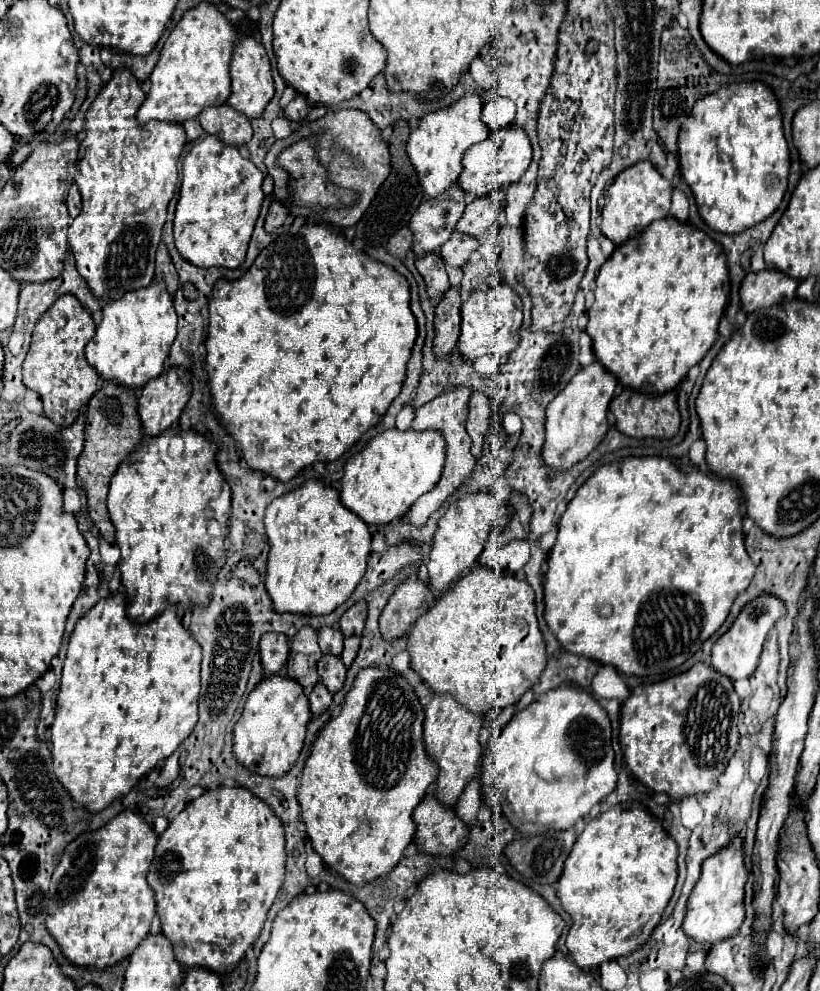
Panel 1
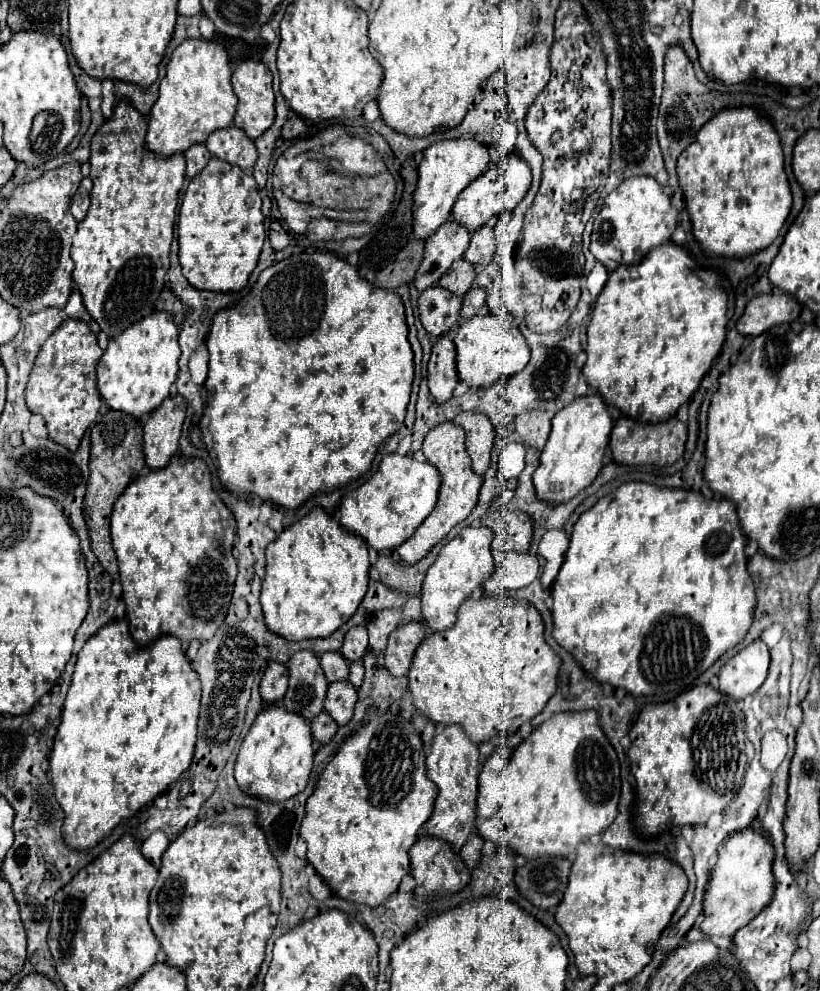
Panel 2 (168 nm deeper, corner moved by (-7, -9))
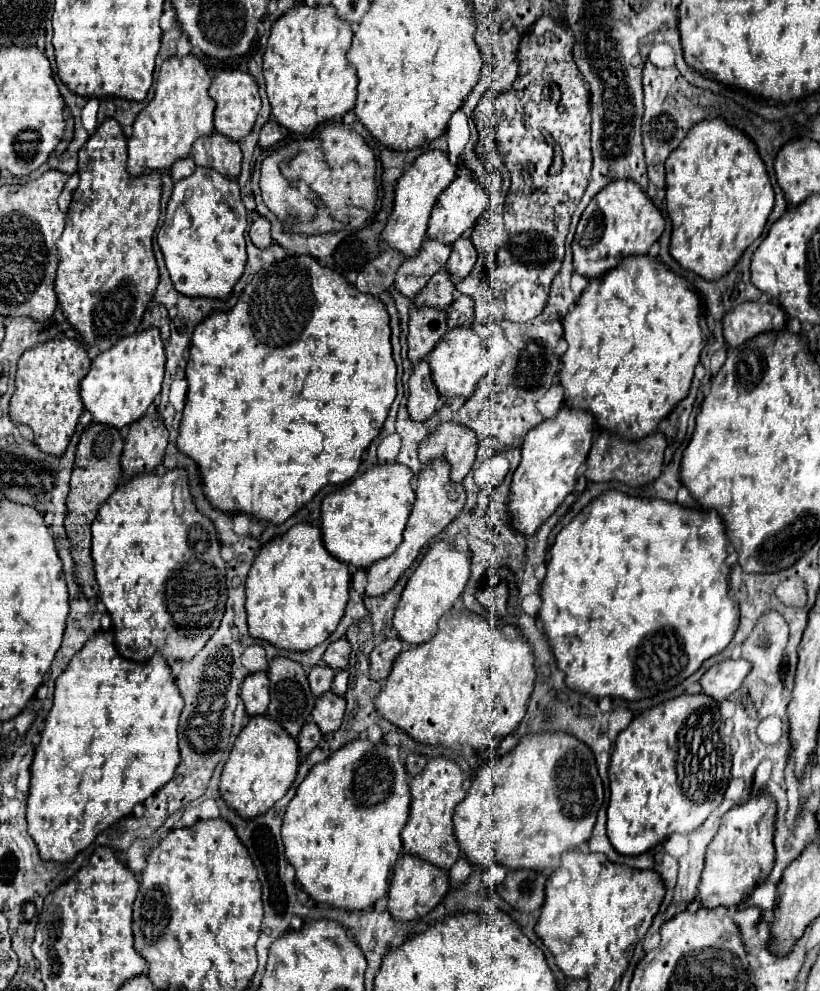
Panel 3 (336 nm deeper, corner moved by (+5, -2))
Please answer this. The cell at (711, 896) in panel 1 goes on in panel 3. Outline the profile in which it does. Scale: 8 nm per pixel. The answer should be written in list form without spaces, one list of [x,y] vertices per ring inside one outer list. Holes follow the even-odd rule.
[[[766,792],[750,796],[746,802],[730,808],[722,818],[716,838],[708,846],[706,864],[700,880],[700,900],[706,908],[732,908],[742,904],[752,890],[768,878],[774,866],[774,822],[776,802]]]

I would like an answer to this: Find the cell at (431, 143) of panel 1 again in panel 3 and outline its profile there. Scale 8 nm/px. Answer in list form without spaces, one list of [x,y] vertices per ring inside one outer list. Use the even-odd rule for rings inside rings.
[[[432,150],[422,154],[398,180],[396,184],[396,196],[394,196],[394,208],[388,218],[388,224],[384,226],[380,240],[386,242],[390,248],[398,250],[404,258],[412,258],[420,252],[420,246],[426,238],[426,226],[432,212],[434,202],[442,194],[442,190],[448,188],[448,184],[456,178],[456,168],[450,164],[448,154],[440,150]]]

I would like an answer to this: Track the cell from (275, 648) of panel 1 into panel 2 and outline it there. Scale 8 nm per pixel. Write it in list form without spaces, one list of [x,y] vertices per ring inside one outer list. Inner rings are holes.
[[[268,663],[262,683],[260,683],[260,695],[266,703],[276,703],[284,697],[288,687],[288,669],[284,663]]]

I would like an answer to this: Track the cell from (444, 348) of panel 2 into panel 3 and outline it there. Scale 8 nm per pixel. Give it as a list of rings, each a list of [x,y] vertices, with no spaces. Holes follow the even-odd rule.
[[[420,362],[410,376],[410,396],[408,396],[408,416],[416,422],[428,420],[438,408],[438,392],[432,382],[428,362]]]

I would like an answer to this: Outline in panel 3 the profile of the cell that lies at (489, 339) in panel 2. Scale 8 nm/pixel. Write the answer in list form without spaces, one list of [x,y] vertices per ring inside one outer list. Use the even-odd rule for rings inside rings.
[[[472,328],[448,330],[444,334],[444,340],[440,340],[440,344],[428,356],[432,380],[434,380],[440,396],[444,396],[446,400],[452,400],[458,396],[470,398],[476,392],[480,378],[494,372],[496,366],[500,364],[500,360],[502,360],[502,356],[488,352],[488,348],[482,344],[482,338]]]

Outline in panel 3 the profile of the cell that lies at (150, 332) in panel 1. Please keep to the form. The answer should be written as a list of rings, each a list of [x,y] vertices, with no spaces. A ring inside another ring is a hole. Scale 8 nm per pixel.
[[[156,328],[126,336],[118,340],[110,350],[98,354],[90,372],[80,384],[80,396],[84,408],[92,414],[92,420],[98,424],[114,426],[118,430],[140,420],[162,390],[164,362],[164,344]]]

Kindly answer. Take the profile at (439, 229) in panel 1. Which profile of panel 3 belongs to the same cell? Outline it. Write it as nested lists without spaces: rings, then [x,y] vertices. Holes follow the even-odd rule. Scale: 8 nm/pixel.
[[[426,240],[422,244],[422,250],[418,256],[402,262],[402,266],[396,272],[394,278],[394,288],[406,296],[406,298],[414,298],[424,284],[428,284],[428,280],[444,268],[446,260],[450,256],[450,246],[440,244],[436,240]]]

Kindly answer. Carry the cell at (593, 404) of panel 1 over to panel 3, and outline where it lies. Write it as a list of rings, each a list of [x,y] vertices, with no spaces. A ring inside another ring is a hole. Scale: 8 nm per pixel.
[[[564,408],[554,420],[542,422],[532,428],[522,444],[522,460],[516,468],[510,484],[508,516],[510,526],[526,536],[536,534],[536,530],[556,512],[564,498],[574,492],[578,468],[586,462],[586,456],[594,438],[594,418],[588,412]]]

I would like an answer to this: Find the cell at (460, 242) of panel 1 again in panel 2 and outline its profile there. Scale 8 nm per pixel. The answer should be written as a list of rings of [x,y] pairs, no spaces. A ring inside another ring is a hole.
[[[458,259],[456,263],[452,263],[450,271],[446,271],[446,275],[438,281],[438,285],[448,287],[454,295],[462,297],[470,289],[474,277],[476,277],[474,267],[466,259]]]

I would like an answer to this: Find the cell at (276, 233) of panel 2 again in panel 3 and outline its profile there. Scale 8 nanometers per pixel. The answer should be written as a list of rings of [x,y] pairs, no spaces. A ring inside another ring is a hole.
[[[256,218],[250,226],[250,240],[254,242],[254,246],[258,248],[268,248],[272,244],[272,236],[270,236],[270,222],[266,218]]]

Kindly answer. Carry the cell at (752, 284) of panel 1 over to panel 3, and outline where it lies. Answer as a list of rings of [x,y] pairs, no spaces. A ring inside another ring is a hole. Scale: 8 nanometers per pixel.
[[[746,302],[730,310],[722,324],[724,324],[724,338],[730,348],[736,348],[744,342],[748,342],[752,336],[758,336],[760,332],[772,332],[772,330],[782,330],[786,314],[774,306],[774,304],[764,304],[760,306],[758,302]]]

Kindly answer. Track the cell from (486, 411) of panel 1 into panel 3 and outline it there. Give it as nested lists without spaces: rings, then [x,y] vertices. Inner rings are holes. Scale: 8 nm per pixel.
[[[442,422],[438,430],[420,444],[418,458],[422,466],[428,466],[436,458],[444,458],[450,464],[450,480],[460,484],[474,464],[476,436],[466,426]]]

